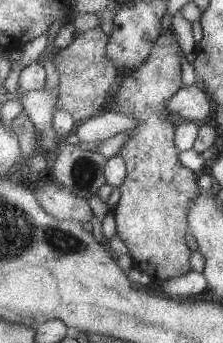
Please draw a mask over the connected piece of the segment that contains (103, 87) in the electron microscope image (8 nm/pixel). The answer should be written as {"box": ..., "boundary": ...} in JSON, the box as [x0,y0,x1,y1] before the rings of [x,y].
{"box":[52,25,118,123],"boundary":[[[99,25],[76,33],[66,47],[57,49],[52,56],[59,82],[57,84],[56,109],[68,112],[76,123],[88,120],[104,110],[118,80],[116,66],[104,56],[108,36]]]}

